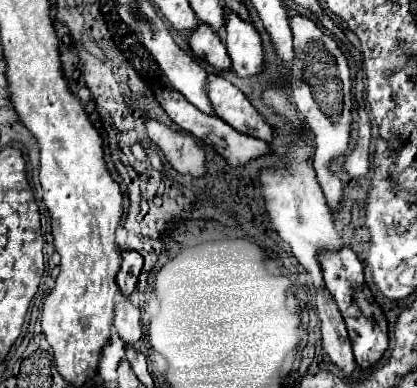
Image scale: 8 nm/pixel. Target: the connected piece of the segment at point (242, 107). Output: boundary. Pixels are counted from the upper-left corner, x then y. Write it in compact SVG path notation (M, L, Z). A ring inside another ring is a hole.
M211 74L207 92L217 116L221 116L221 120L225 120L237 132L261 138L265 142L271 142L275 138L275 128L267 124L267 120L255 110L255 106L245 98L239 88Z

